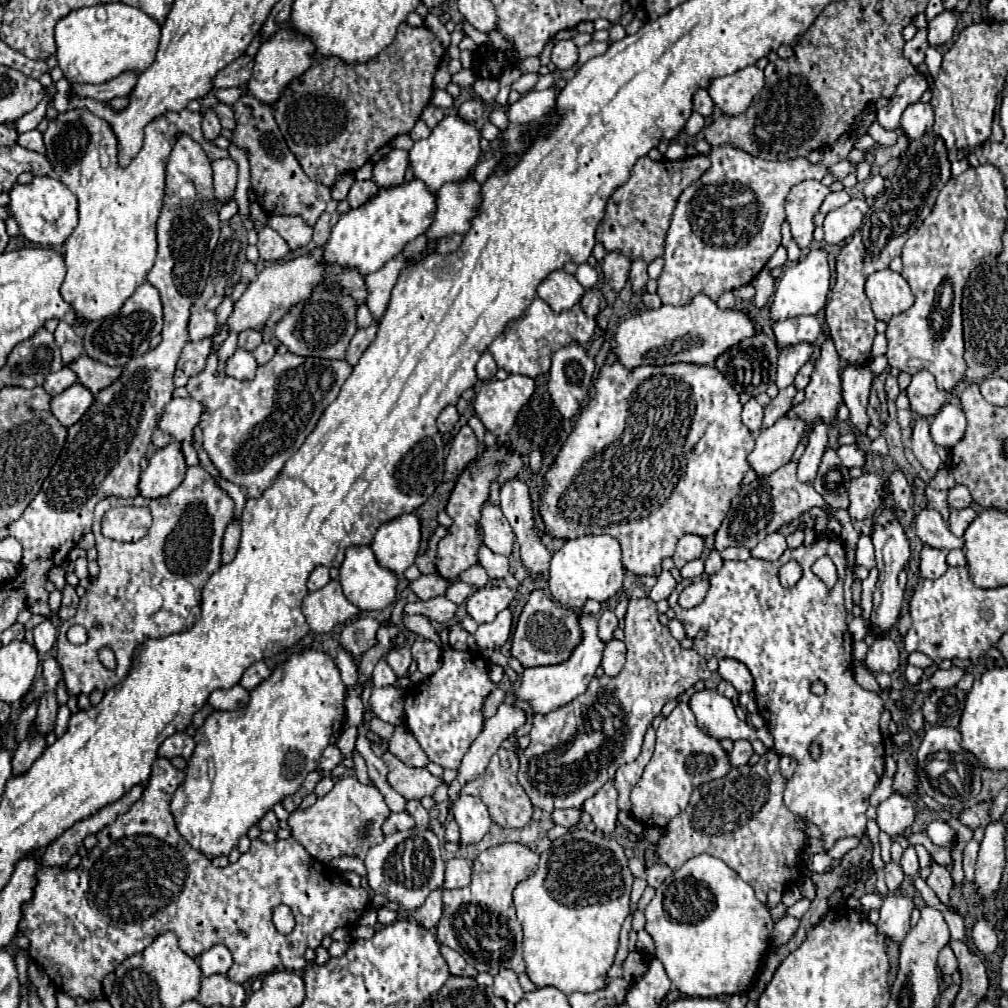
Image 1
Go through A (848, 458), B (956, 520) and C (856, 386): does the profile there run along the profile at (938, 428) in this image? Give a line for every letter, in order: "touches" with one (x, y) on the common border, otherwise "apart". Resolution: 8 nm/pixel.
A: apart
B: apart
C: apart

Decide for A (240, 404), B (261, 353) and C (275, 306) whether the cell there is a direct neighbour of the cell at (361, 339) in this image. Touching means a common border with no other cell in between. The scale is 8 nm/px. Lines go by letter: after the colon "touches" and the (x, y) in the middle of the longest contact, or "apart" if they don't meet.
A: touches (348, 362)
B: apart
C: apart

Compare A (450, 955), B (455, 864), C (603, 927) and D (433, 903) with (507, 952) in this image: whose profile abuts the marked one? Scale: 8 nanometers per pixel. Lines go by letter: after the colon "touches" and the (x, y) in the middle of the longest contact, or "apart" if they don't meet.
A: touches (461, 955)
B: touches (465, 885)
C: touches (519, 883)
D: touches (442, 910)

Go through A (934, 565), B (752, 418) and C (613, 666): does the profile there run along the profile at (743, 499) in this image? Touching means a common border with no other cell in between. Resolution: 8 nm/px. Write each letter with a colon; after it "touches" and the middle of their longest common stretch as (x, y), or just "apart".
A: apart
B: apart
C: apart

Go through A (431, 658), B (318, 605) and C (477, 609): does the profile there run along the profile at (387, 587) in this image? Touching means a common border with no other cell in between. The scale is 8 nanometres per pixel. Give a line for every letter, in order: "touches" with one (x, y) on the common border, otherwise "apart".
A: apart
B: touches (348, 599)
C: apart

